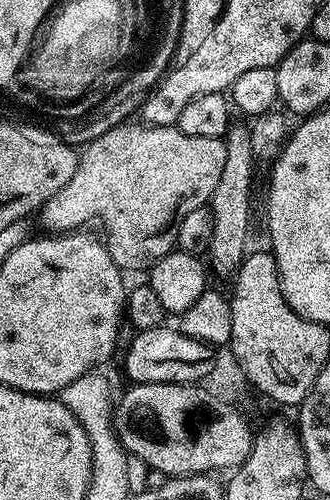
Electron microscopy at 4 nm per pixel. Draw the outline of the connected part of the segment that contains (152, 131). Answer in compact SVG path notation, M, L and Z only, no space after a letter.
M125 123L114 127L108 131L106 135L101 135L98 139L94 139L89 145L83 147L76 162L76 170L70 179L70 183L66 187L62 187L62 191L58 191L58 195L54 195L47 202L44 208L44 221L49 225L49 230L52 231L76 231L84 225L87 221L92 221L95 217L100 217L100 221L104 224L104 229L108 232L106 236L106 244L112 250L112 258L116 266L121 271L129 271L128 269L144 269L143 271L151 270L152 266L157 261L161 261L166 254L173 252L177 248L176 243L176 224L181 221L186 215L190 215L190 211L198 211L205 208L211 202L214 195L214 187L218 187L218 179L222 179L222 169L226 167L226 147L221 139L198 139L186 135L175 125L152 125L139 123Z

